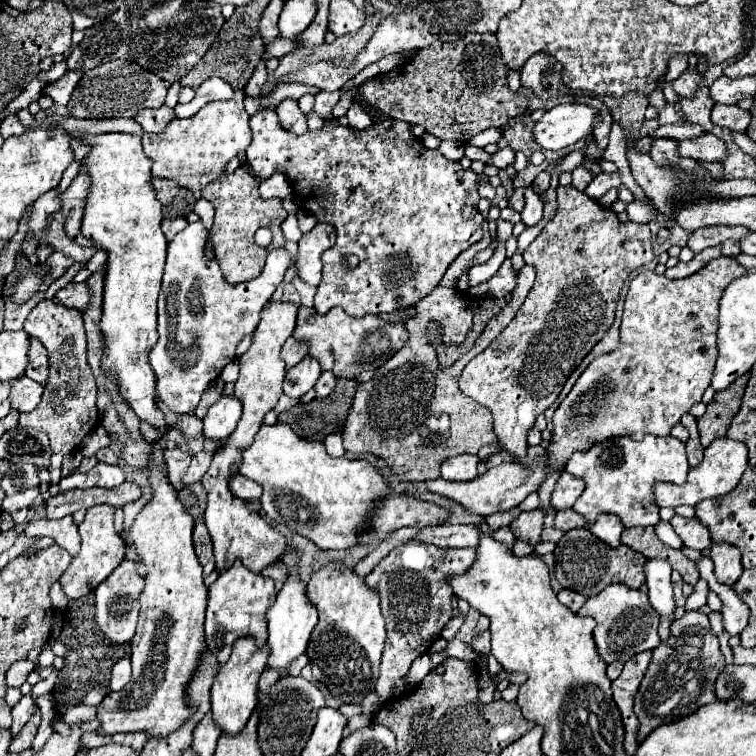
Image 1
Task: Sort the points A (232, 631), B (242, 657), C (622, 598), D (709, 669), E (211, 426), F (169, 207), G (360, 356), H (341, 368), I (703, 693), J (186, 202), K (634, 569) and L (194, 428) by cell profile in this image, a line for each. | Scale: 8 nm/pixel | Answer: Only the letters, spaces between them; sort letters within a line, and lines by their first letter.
A
B
C
D I
E
F J
G H
K
L

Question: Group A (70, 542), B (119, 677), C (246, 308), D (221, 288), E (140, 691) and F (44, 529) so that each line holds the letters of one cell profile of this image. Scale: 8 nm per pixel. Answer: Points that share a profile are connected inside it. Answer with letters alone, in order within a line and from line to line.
A F
B
C D
E

